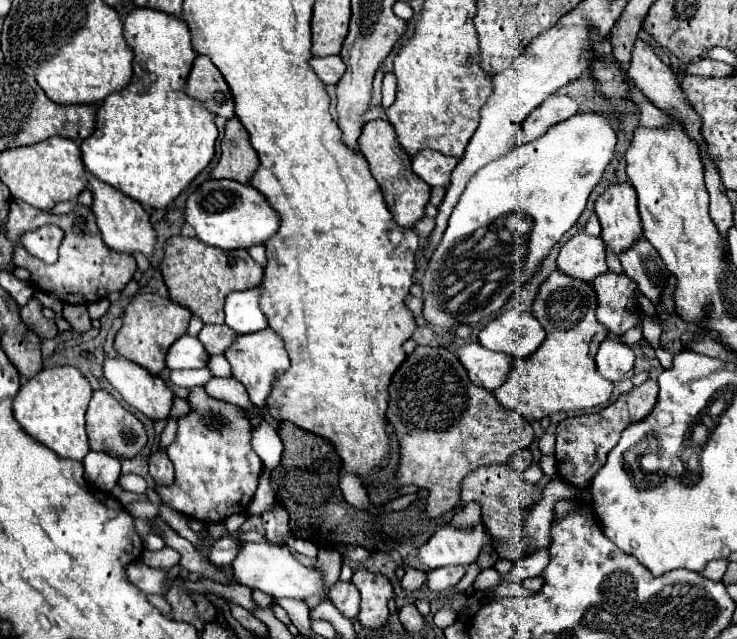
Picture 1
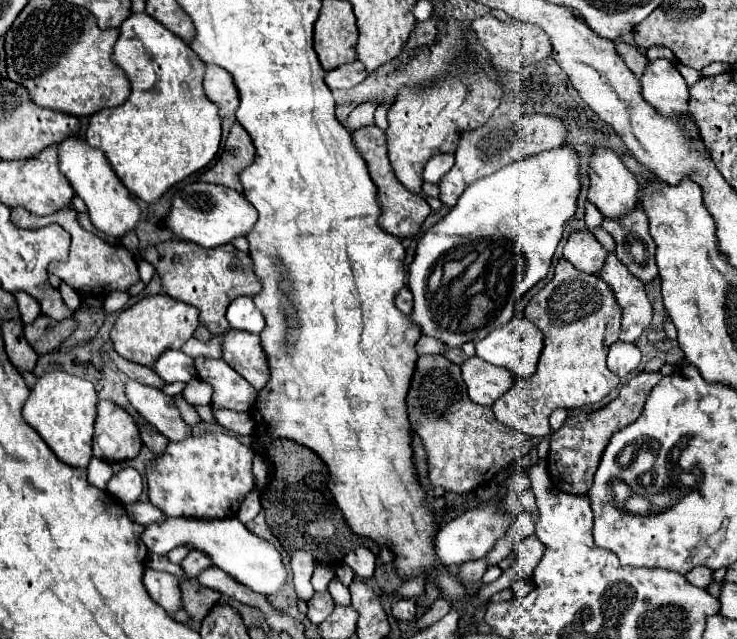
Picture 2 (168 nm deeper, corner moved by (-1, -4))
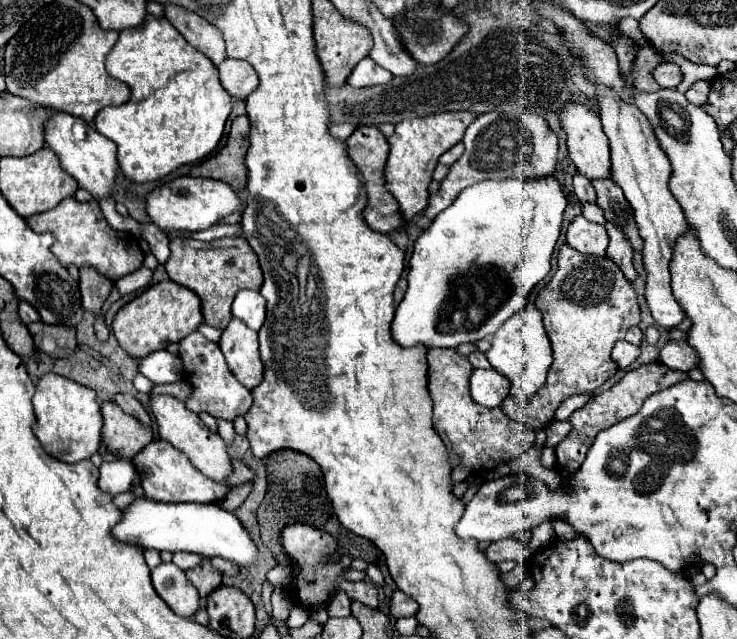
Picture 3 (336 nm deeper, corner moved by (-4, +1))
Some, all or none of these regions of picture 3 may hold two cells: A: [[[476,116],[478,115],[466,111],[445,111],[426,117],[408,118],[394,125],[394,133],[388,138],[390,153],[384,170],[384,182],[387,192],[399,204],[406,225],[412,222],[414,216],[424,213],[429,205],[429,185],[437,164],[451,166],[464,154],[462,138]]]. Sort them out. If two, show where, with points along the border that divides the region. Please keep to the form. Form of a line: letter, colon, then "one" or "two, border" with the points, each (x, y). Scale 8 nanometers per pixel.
A: two, border (461, 141), (449, 147), (438, 158), (439, 162)

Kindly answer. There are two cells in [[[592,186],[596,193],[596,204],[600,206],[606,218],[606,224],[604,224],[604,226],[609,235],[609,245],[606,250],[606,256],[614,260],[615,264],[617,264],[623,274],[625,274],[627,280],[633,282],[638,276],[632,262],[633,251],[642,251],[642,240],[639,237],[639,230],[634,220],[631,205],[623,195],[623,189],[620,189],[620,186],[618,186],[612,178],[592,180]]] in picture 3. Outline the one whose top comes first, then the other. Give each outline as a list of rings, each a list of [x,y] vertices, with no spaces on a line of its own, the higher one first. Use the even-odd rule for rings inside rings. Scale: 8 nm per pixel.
[[[612,178],[592,180],[592,186],[596,193],[596,204],[603,211],[606,221],[620,226],[626,238],[631,242],[631,247],[641,252],[642,240],[639,237],[631,205],[623,195],[623,189],[620,189]]]
[[[606,221],[604,226],[609,235],[609,245],[606,250],[606,256],[614,260],[615,264],[617,264],[623,274],[625,274],[627,280],[633,282],[638,274],[632,262],[634,248],[631,247],[631,242],[626,238],[626,234],[624,234],[620,226],[608,221]]]

